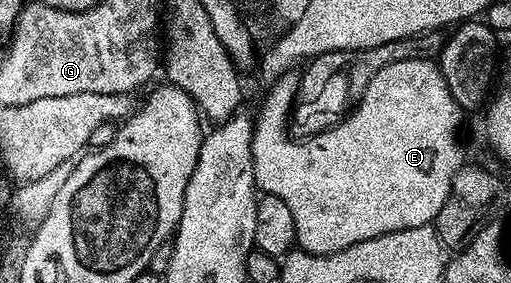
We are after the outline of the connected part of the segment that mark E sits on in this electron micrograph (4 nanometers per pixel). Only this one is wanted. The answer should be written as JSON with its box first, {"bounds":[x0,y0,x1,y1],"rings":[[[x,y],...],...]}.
{"bounds":[252,58,466,256],"rings":[[[428,58],[390,62],[386,66],[382,66],[382,70],[378,70],[378,74],[374,74],[374,78],[370,78],[370,86],[366,86],[366,90],[360,95],[360,99],[355,101],[354,107],[340,123],[333,124],[332,127],[324,132],[316,133],[315,136],[291,140],[288,137],[288,128],[290,132],[290,117],[301,82],[301,77],[296,75],[295,71],[285,72],[284,75],[279,76],[274,81],[269,87],[272,89],[269,90],[268,97],[260,104],[260,113],[255,113],[252,126],[252,165],[254,166],[257,189],[269,196],[280,196],[282,202],[286,202],[286,206],[290,206],[290,214],[294,214],[296,244],[303,251],[312,252],[316,256],[329,256],[335,252],[346,250],[358,242],[378,238],[382,234],[390,234],[398,230],[410,230],[411,228],[429,227],[435,221],[439,211],[442,210],[442,206],[451,192],[455,175],[458,174],[461,165],[466,160],[464,148],[460,145],[460,115],[462,115],[462,109],[459,102],[454,98],[454,94],[450,94],[450,86],[446,86],[446,78],[440,73],[439,67]]]}

